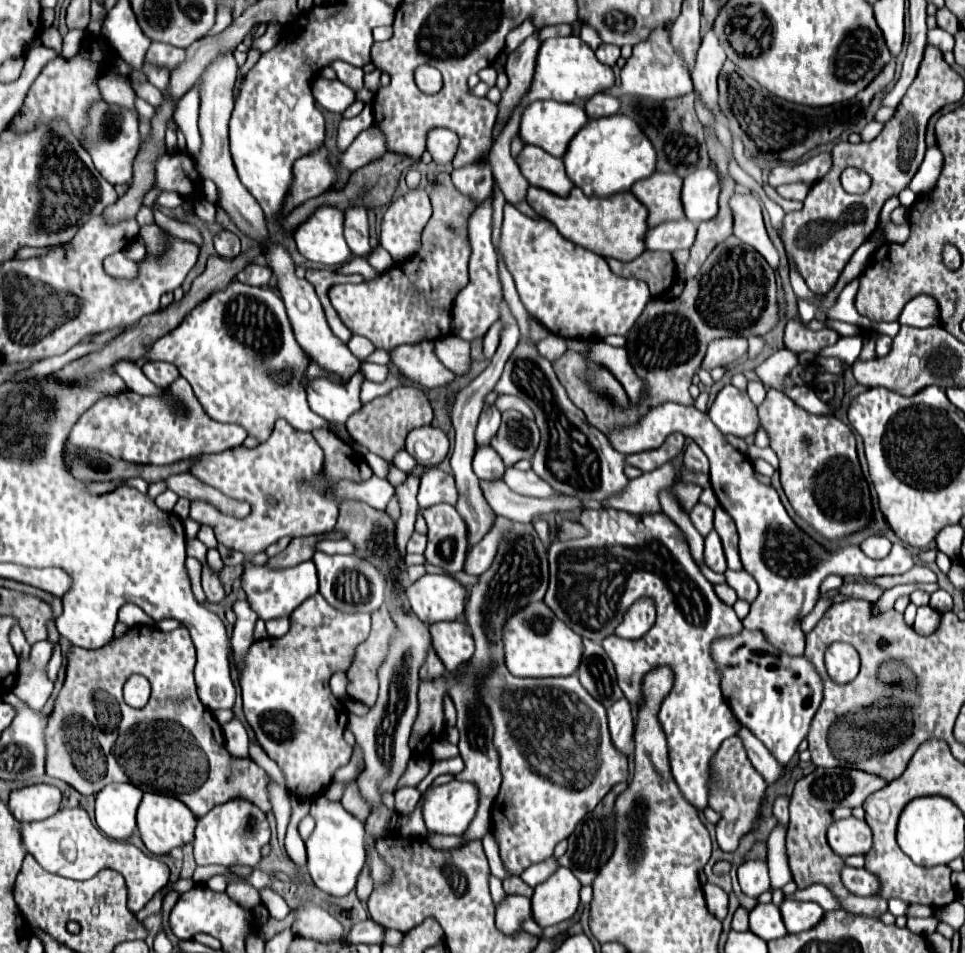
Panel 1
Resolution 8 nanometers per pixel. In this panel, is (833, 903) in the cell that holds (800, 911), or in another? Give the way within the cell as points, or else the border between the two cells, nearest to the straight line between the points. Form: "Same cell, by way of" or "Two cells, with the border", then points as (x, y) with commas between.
Two cells, with the border (785, 898), (815, 901), (826, 913)

